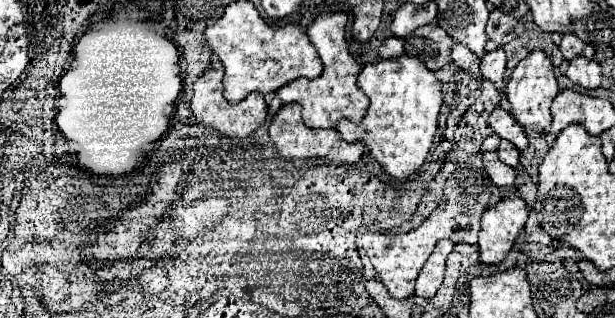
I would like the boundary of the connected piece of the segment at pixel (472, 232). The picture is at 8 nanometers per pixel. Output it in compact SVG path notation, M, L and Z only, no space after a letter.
M469 157L449 175L437 209L419 227L403 235L365 233L361 237L361 245L367 257L371 259L377 275L381 277L383 285L395 299L405 299L415 293L415 279L439 239L451 239L453 243L477 243L479 219L483 211L489 207L489 197L491 197L491 179L487 177L481 159Z

